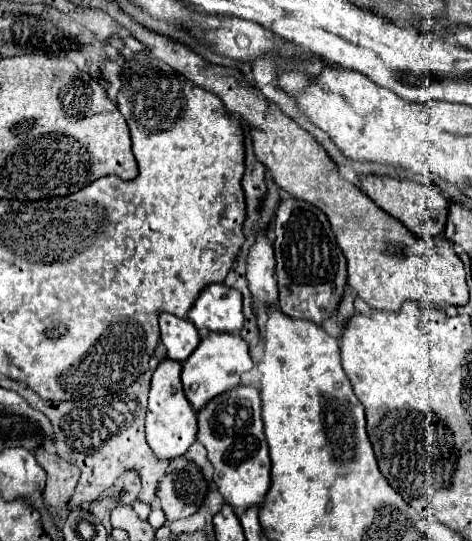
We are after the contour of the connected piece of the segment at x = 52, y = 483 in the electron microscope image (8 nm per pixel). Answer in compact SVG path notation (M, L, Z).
M41 449L33 451L35 459L39 461L39 465L47 471L47 485L43 489L43 499L45 505L49 509L49 513L55 517L57 511L65 509L77 479L79 479L79 469L73 463L63 461L59 455Z

